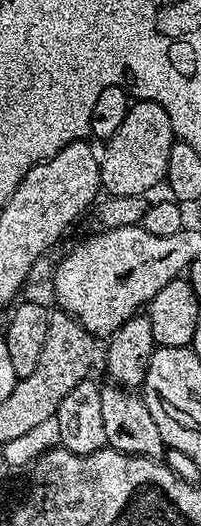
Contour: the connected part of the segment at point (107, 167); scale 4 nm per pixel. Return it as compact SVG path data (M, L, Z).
M136 101L128 105L125 120L121 120L121 126L113 132L111 138L106 139L107 146L101 150L99 158L99 180L102 189L108 195L137 196L145 193L149 188L160 185L167 177L167 165L169 164L169 152L172 142L176 141L175 133L171 127L169 116L163 108L155 102Z

